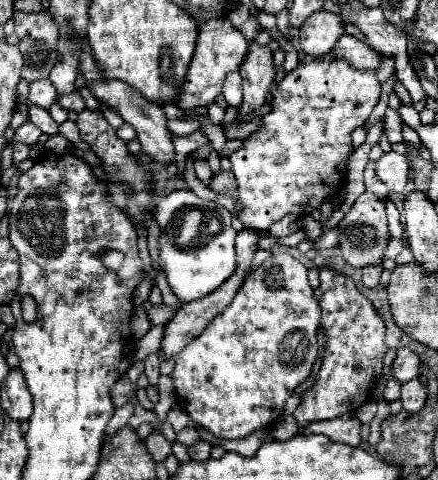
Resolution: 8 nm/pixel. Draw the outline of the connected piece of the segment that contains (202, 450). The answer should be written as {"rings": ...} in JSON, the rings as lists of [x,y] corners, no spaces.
{"rings":[[[199,440],[195,446],[189,448],[189,456],[197,462],[203,462],[209,458],[209,452],[211,452],[211,444],[209,442]]]}

